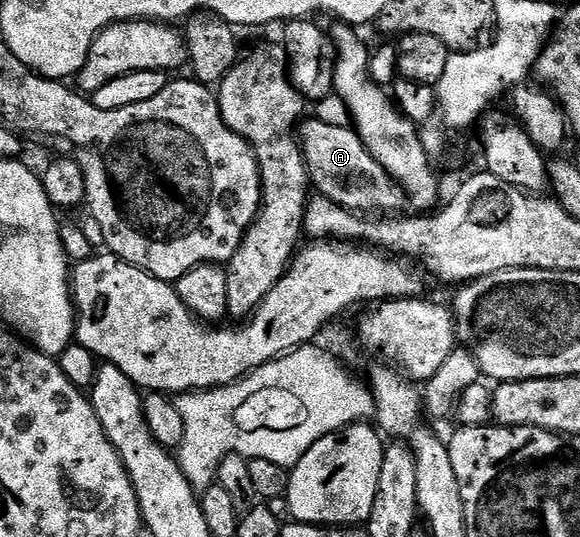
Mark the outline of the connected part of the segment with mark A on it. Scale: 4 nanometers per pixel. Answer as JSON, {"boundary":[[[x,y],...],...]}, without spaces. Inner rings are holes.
{"boundary":[[[313,116],[300,123],[299,141],[301,149],[305,152],[305,164],[309,167],[309,181],[312,189],[320,197],[331,200],[335,204],[339,204],[343,208],[347,208],[362,216],[373,216],[376,214],[385,216],[390,212],[404,211],[401,209],[407,206],[405,189],[394,178],[390,178],[389,173],[375,160],[375,156],[371,156],[371,152],[365,147],[356,130],[349,126],[334,128],[332,124],[323,124],[323,120]]]}

